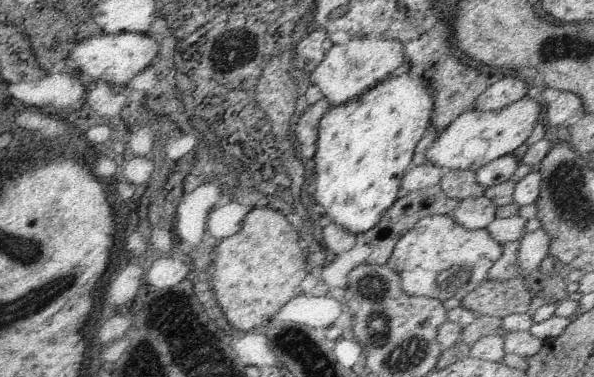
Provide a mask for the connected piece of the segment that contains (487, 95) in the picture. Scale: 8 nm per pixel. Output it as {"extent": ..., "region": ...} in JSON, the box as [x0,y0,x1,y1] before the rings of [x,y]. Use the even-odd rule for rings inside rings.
{"extent":[474,76,526,112],"region":[[[508,76],[508,78],[498,80],[496,84],[492,84],[478,98],[474,109],[482,110],[482,112],[498,110],[526,96],[526,84],[518,78]]]}

